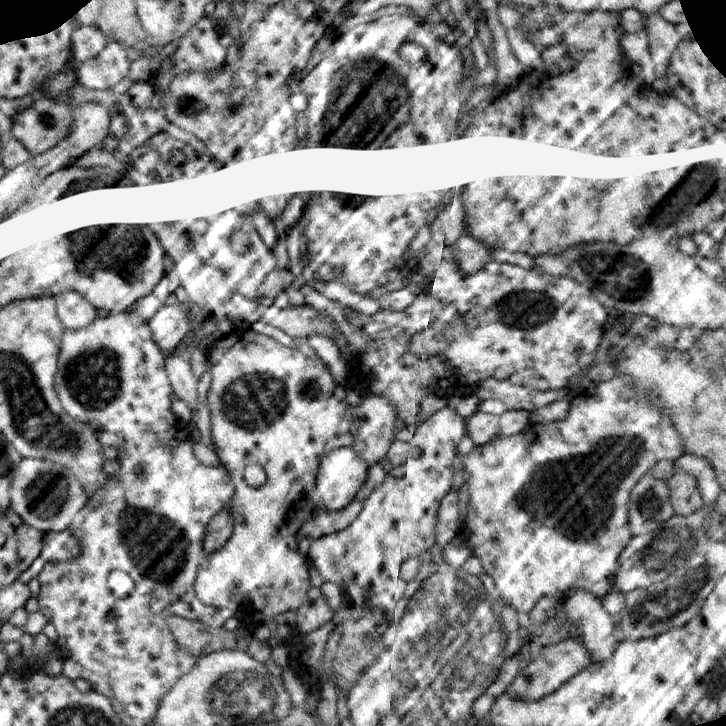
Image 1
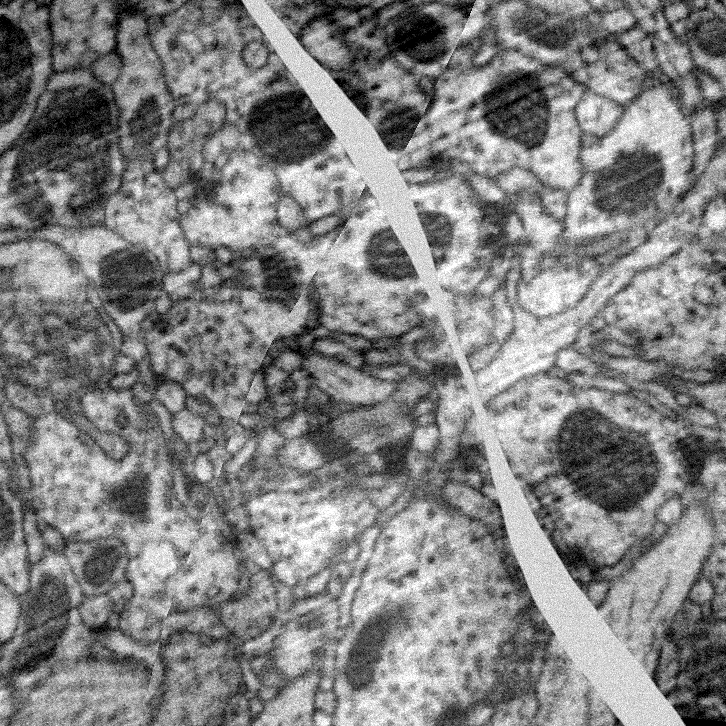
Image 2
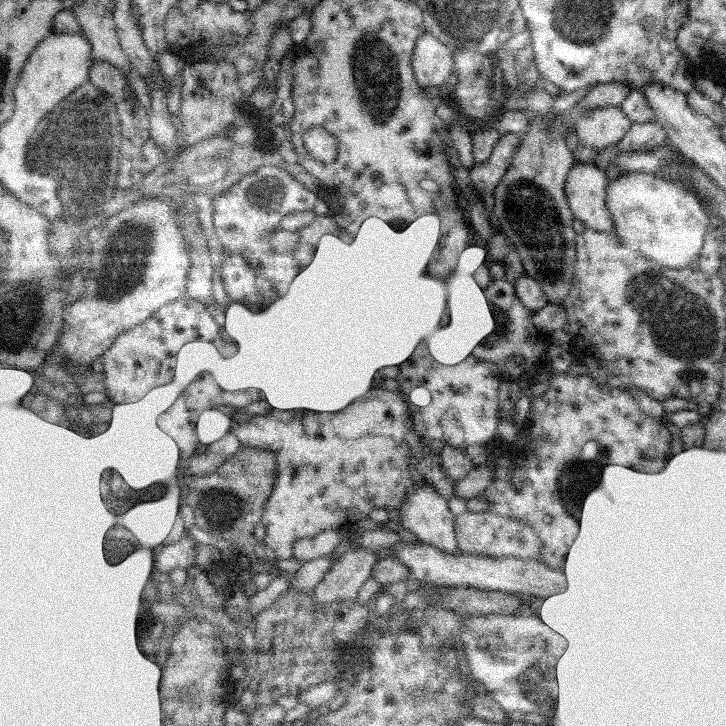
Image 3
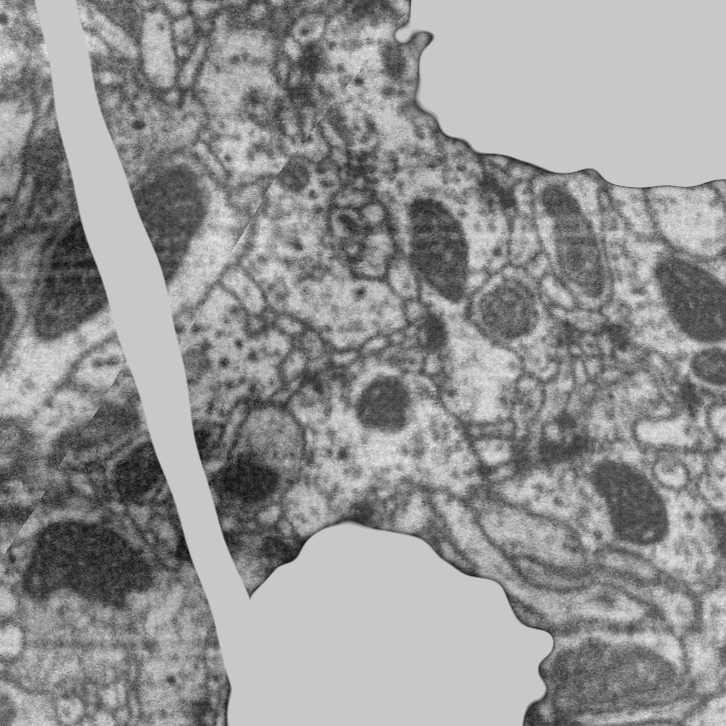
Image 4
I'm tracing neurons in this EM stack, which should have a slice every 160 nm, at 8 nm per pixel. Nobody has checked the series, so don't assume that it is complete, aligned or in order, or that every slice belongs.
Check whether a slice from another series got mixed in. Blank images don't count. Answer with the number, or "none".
none

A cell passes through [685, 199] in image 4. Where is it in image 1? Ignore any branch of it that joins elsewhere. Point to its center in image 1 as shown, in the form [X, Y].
[102, 248]

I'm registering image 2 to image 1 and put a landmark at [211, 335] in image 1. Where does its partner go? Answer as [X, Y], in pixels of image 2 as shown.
[501, 237]

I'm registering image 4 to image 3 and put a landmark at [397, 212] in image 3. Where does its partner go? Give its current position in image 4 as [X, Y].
[424, 197]

